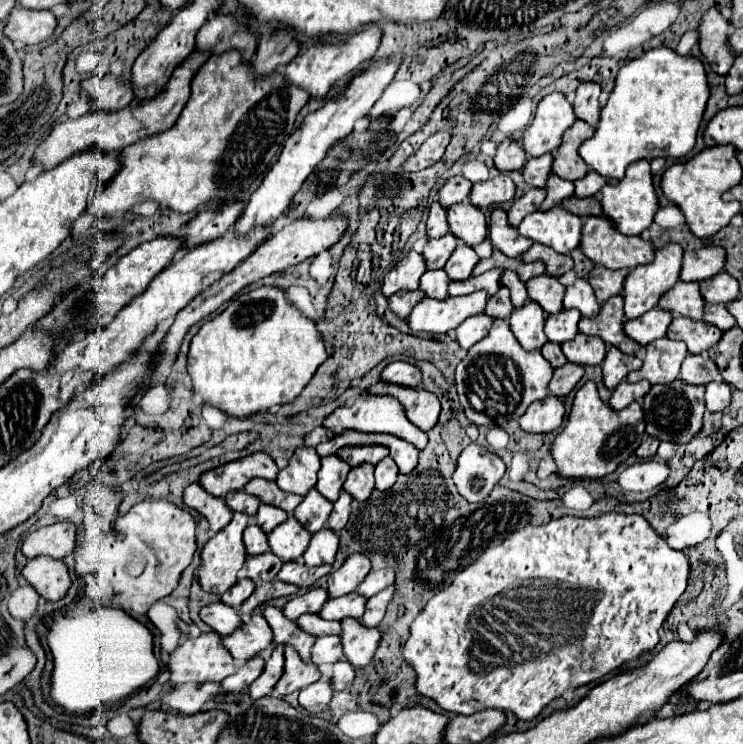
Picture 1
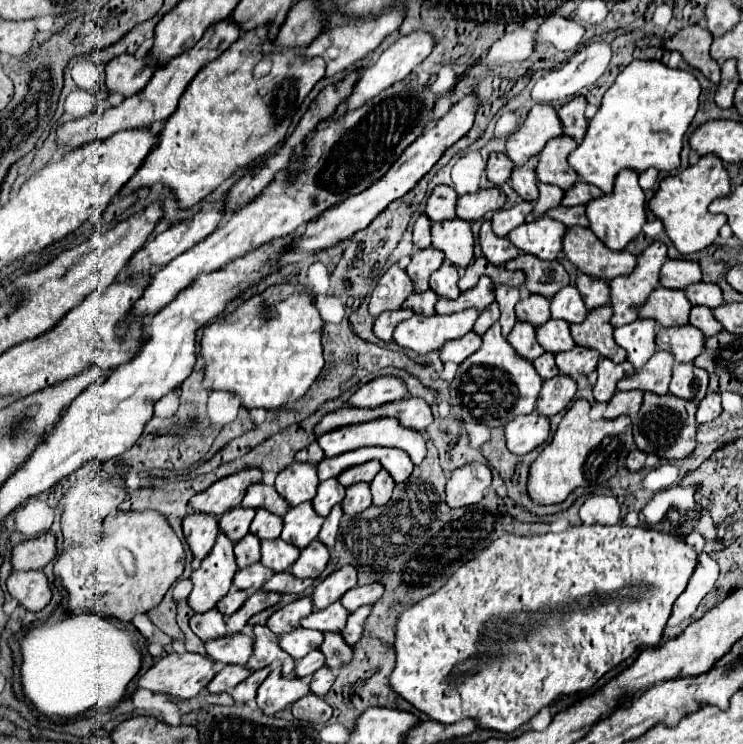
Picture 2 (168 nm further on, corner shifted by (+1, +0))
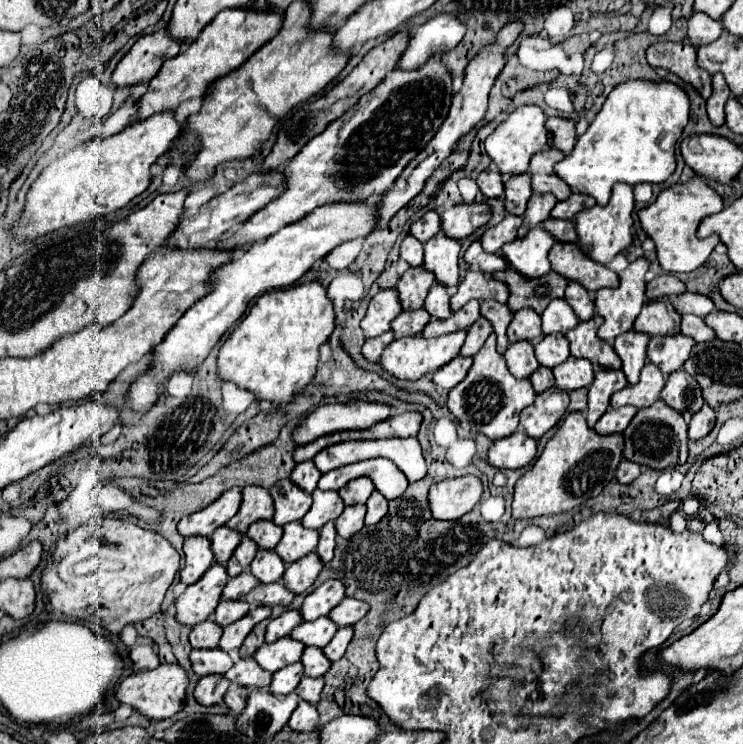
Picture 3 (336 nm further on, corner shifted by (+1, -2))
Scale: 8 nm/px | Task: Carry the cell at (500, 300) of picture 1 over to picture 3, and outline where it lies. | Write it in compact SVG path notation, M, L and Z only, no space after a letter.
M484 318L476 320L476 324L472 324L472 328L468 330L468 336L460 350L460 356L474 356L482 348L482 344L486 342L486 338L490 334L492 334L492 326L488 324L488 320L484 320Z

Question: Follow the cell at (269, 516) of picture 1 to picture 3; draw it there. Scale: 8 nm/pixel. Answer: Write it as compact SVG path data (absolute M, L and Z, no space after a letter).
M262 520L262 522L252 524L252 528L248 528L246 534L248 534L260 548L264 548L264 550L274 550L276 544L278 544L280 538L282 538L282 528L276 526L274 522Z

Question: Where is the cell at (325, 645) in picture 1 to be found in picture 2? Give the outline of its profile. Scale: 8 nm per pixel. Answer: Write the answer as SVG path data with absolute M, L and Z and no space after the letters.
M312 650L310 654L306 654L298 666L296 666L296 676L312 676L316 670L320 670L324 666L324 654L320 654L320 650Z

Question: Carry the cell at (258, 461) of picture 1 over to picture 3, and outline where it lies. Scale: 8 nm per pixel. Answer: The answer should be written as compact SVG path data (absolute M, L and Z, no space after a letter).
M232 488L228 492L224 492L224 496L220 496L214 504L210 504L208 508L192 514L192 516L184 516L178 522L178 532L188 538L188 536L212 536L212 532L220 526L224 526L240 508L240 488Z

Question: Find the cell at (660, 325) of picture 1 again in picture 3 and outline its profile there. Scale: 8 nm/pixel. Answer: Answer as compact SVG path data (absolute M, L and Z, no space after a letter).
M626 332L620 334L614 340L614 350L622 360L622 372L628 380L628 384L636 384L642 366L646 364L646 346L648 346L648 336L640 332Z

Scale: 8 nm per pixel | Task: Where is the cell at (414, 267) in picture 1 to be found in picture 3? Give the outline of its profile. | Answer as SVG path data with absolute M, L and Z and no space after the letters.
M394 290L378 292L368 306L368 312L362 320L362 330L366 338L378 338L380 334L390 330L390 322L400 314L398 294Z

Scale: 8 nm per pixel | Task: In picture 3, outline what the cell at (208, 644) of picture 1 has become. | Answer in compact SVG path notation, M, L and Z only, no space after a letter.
M160 664L154 670L126 676L120 682L114 696L118 702L132 706L138 714L142 714L148 720L166 720L172 718L178 710L182 710L186 698L186 686L188 686L188 674L178 664Z

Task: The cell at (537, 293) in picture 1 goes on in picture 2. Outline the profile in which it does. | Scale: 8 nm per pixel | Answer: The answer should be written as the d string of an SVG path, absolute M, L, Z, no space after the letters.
M530 294L516 304L518 320L526 320L536 328L550 320L550 298L540 298L540 294Z

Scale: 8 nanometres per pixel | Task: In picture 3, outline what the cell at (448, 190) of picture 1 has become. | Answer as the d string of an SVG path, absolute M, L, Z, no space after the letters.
M426 212L420 220L416 220L410 228L408 234L416 236L422 244L428 242L432 236L436 236L440 232L440 216L436 212Z

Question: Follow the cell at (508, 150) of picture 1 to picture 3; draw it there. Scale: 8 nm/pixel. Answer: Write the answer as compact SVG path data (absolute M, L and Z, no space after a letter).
M484 170L478 178L478 188L486 198L502 198L504 194L504 184L502 184L502 176L496 174L494 170Z

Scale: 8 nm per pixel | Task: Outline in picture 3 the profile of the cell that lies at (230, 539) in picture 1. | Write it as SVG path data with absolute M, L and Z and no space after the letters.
M214 562L196 584L188 586L176 598L176 620L190 628L208 620L220 602L220 594L226 582L226 568Z

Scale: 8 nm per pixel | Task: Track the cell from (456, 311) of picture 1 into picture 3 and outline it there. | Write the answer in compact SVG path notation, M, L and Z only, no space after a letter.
M464 330L444 334L444 336L432 338L432 340L424 340L422 334L416 334L416 336L410 336L410 338L404 336L404 340L394 340L390 346L384 348L378 364L398 380L418 380L418 378L422 378L426 374L436 372L438 368L448 364L452 358L456 358L462 344L464 344L464 338L466 338Z

